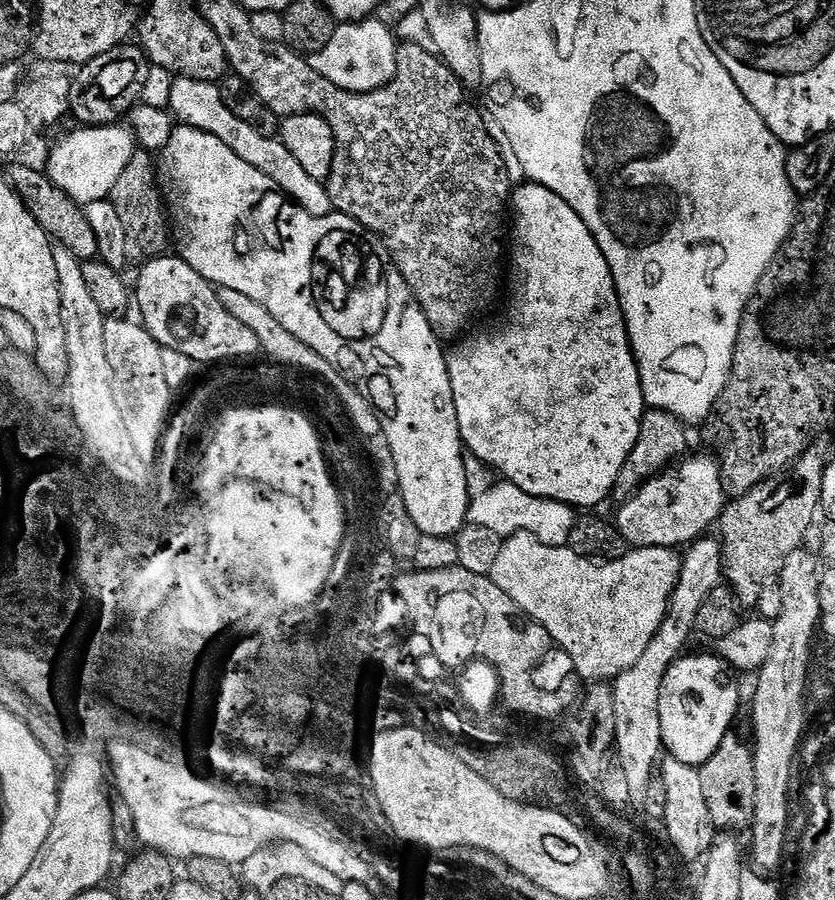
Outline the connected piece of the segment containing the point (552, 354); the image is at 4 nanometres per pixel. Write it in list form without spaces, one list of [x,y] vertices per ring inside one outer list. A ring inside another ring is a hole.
[[[527,182],[528,184],[521,183],[517,187],[513,198],[512,208],[514,209],[514,256],[516,252],[516,293],[512,296],[512,305],[508,308],[508,317],[501,322],[497,328],[488,328],[485,332],[480,332],[464,349],[460,352],[460,372],[458,368],[458,380],[462,385],[462,408],[466,413],[466,424],[472,427],[472,433],[469,431],[466,436],[466,444],[469,449],[472,448],[476,451],[476,456],[480,460],[489,460],[498,471],[501,472],[505,481],[516,484],[522,490],[526,490],[528,494],[534,494],[535,496],[541,496],[547,500],[561,500],[569,506],[573,506],[575,509],[584,508],[580,510],[592,510],[595,504],[600,504],[612,491],[616,488],[616,483],[621,483],[624,469],[629,467],[628,459],[630,454],[634,450],[634,446],[640,440],[640,433],[644,430],[644,413],[646,411],[646,405],[644,405],[644,380],[642,375],[642,364],[638,359],[637,353],[634,351],[634,341],[632,335],[628,332],[628,315],[624,313],[624,302],[620,294],[620,286],[618,283],[617,273],[614,271],[614,265],[610,259],[609,253],[602,247],[597,235],[592,231],[592,227],[588,225],[587,220],[580,215],[580,209],[574,207],[572,203],[567,202],[559,193],[554,190],[550,190],[542,184],[535,182]]]

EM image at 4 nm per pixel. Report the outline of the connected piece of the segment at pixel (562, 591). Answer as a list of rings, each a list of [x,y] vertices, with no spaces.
[[[515,532],[514,535],[507,537],[501,546],[500,556],[497,558],[494,579],[496,585],[500,587],[501,593],[507,594],[507,597],[515,602],[518,608],[529,612],[531,619],[537,625],[544,625],[549,629],[551,635],[555,636],[561,645],[567,646],[572,653],[573,669],[577,677],[582,677],[587,682],[601,683],[610,682],[620,677],[621,674],[633,668],[646,654],[646,646],[650,646],[653,638],[660,633],[666,621],[670,616],[670,601],[677,591],[682,575],[682,556],[679,551],[670,548],[636,548],[630,550],[625,556],[615,558],[593,558],[591,555],[578,552],[571,546],[561,546],[558,544],[547,544],[542,542],[538,537],[533,536],[531,532]]]

